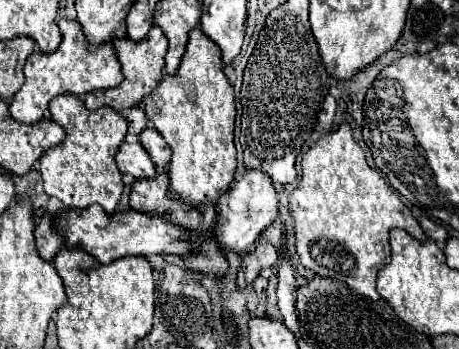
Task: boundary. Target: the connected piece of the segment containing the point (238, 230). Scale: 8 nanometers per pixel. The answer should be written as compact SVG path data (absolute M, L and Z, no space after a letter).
M246 170L244 176L230 186L230 190L216 204L216 228L214 238L222 248L244 252L254 246L256 238L276 220L278 216L278 194L268 174L262 170Z

